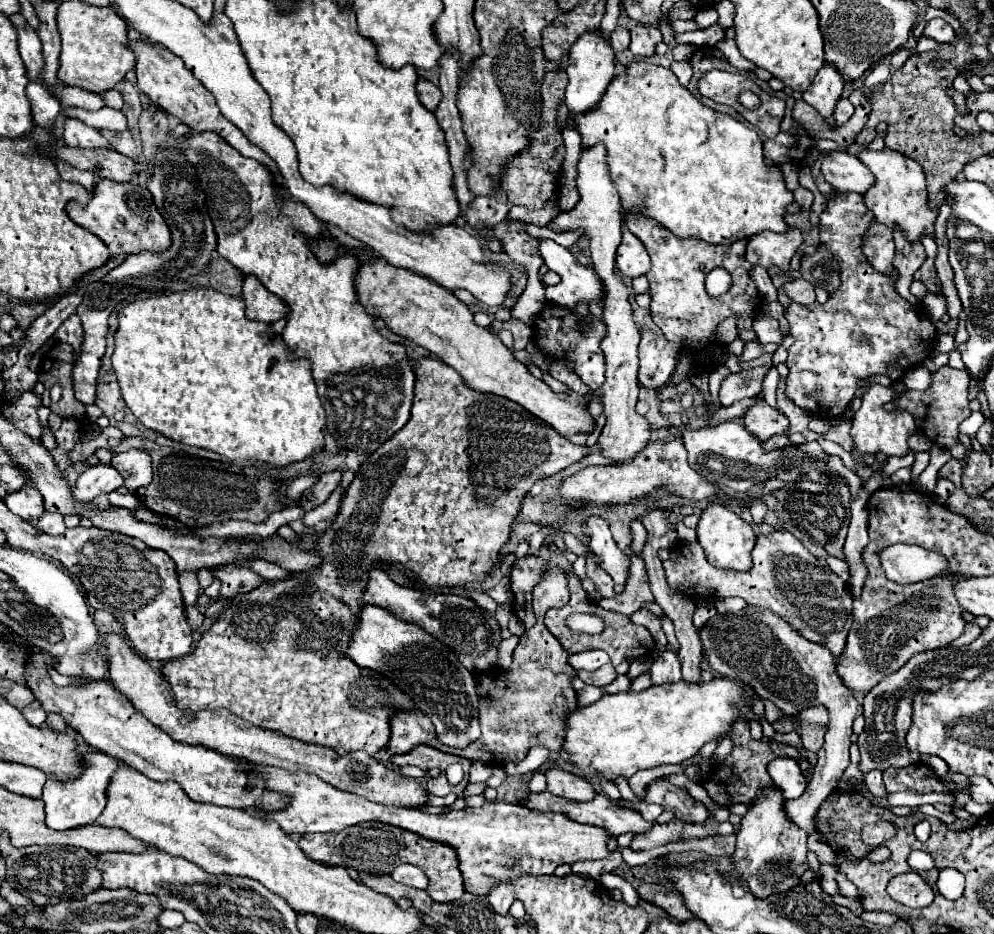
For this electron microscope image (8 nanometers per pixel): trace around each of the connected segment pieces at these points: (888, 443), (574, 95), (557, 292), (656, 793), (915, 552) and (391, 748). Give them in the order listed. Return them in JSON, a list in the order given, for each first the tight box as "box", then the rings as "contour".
[{"box":[851,384,917,460],"contour":[[[871,384],[869,390],[863,394],[863,404],[857,410],[857,414],[853,416],[853,428],[851,428],[851,436],[855,442],[853,448],[853,458],[855,460],[863,460],[863,456],[867,454],[885,454],[885,456],[907,456],[909,454],[909,436],[917,430],[915,428],[915,420],[909,412],[905,410],[893,410],[887,412],[883,408],[883,404],[891,402],[895,396],[893,388],[885,388],[879,384]]]},{"box":[565,32,615,128],"contour":[[[599,32],[583,34],[569,50],[567,76],[569,76],[569,84],[565,90],[565,104],[569,108],[567,126],[575,128],[575,114],[591,112],[593,108],[597,108],[599,98],[603,98],[607,86],[611,84],[611,78],[615,76],[615,52],[611,44],[605,42]]]},{"box":[539,238,603,310],"contour":[[[549,238],[539,240],[539,252],[547,268],[561,276],[561,282],[557,286],[545,288],[547,300],[569,310],[573,310],[575,304],[581,300],[601,302],[603,284],[599,282],[593,268],[583,266],[565,246],[559,246]]]},{"box":[637,778,709,822],"contour":[[[659,778],[647,786],[643,796],[637,796],[641,802],[655,802],[665,806],[665,810],[673,810],[675,818],[685,822],[705,822],[709,812],[707,808],[689,796],[685,788],[671,784],[667,778]]]},{"box":[879,544,947,584],"contour":[[[893,544],[879,556],[887,578],[897,584],[911,584],[947,572],[947,558],[917,544]]]},{"box":[387,710,443,756],"contour":[[[417,710],[395,714],[391,720],[391,740],[387,744],[387,752],[391,756],[407,754],[421,744],[437,750],[443,748],[435,738],[435,728],[431,720]]]}]

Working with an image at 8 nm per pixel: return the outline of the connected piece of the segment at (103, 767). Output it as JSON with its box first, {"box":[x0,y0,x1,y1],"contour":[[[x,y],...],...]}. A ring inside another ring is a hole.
{"box":[43,736,123,830],"contour":[[[77,736],[77,754],[83,762],[83,772],[77,778],[71,778],[67,782],[59,782],[57,776],[47,776],[47,782],[43,786],[43,802],[45,802],[45,814],[47,814],[47,826],[53,830],[69,830],[69,828],[79,828],[85,824],[93,824],[99,814],[103,812],[107,804],[107,784],[113,776],[113,772],[123,764],[115,760],[113,756],[107,756],[81,740]]]}

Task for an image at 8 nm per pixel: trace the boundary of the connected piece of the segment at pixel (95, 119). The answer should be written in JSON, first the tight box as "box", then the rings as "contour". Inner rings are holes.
{"box":[63,108,127,130],"contour":[[[63,108],[69,118],[79,118],[81,122],[87,122],[87,126],[93,126],[97,130],[127,130],[127,118],[119,110],[101,108],[97,112],[87,112],[83,108]]]}

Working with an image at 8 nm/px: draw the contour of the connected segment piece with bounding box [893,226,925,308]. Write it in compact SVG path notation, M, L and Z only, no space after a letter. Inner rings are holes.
M893 226L893 236L895 236L895 246L897 246L895 268L899 272L899 280L897 280L895 288L897 288L899 296L903 296L909 304L913 304L917 308L919 306L919 298L915 298L909 292L909 284L913 282L915 270L925 260L925 248L923 248L921 242L907 242L905 236L903 236L903 230L899 226Z

